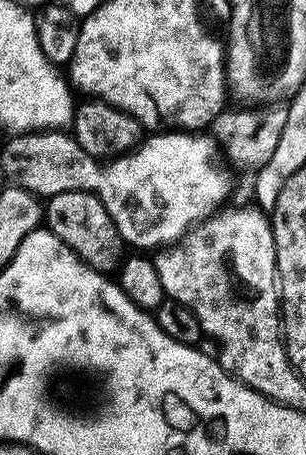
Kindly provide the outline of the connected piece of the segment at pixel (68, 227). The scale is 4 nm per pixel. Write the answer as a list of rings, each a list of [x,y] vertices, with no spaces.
[[[79,190],[67,191],[48,198],[46,205],[49,206],[43,210],[43,221],[49,232],[54,233],[63,243],[67,243],[67,247],[71,247],[86,265],[90,265],[102,275],[109,275],[112,274],[113,268],[116,270],[122,264],[123,238],[98,196]]]

